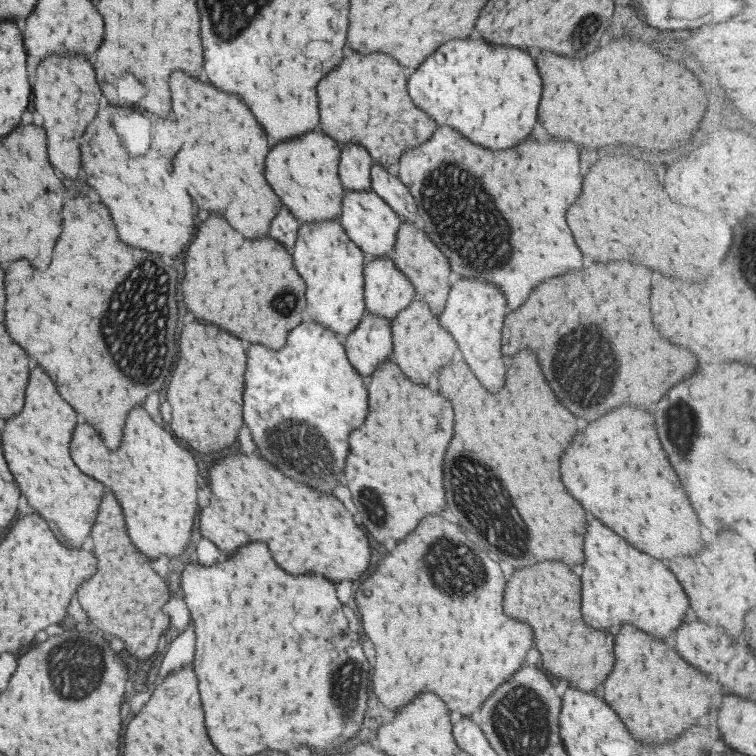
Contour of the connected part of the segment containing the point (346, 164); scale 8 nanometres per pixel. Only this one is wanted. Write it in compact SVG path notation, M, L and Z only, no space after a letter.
M346 146L341 149L339 177L344 189L371 190L370 154L362 146Z

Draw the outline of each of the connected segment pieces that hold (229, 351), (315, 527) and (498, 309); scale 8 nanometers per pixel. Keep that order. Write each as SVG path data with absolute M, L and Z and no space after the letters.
M190 322L186 328L180 334L180 360L166 390L172 408L170 428L180 440L202 454L222 452L236 442L242 426L246 350L242 340L204 322Z
M234 454L226 456L224 462L218 462L210 468L210 488L212 498L210 506L200 512L200 534L214 542L226 556L234 554L246 542L252 542L254 536L262 536L268 544L272 558L292 576L294 572L302 574L322 574L332 582L340 580L358 580L370 568L370 548L368 538L356 526L352 514L334 498L300 486L284 478L270 462L262 460L258 454Z
M458 280L450 290L446 310L440 316L440 324L452 334L458 342L458 348L464 354L466 364L472 368L474 376L480 384L490 392L500 392L504 386L504 360L500 352L500 336L502 336L502 322L506 318L506 298L494 284L486 284L480 280Z

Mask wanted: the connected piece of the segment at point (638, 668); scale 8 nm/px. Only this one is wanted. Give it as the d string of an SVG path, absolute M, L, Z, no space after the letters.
M622 626L620 628L620 634L616 636L616 646L614 646L614 650L616 650L616 664L614 664L614 670L612 670L612 674L610 674L610 678L604 682L604 686L606 686L606 692L604 692L604 700L610 704L610 708L620 716L620 720L626 724L626 728L630 730L630 734L634 736L634 740L638 740L638 742L642 742L642 744L666 744L666 742L672 742L674 738L678 738L682 732L684 732L684 728L688 730L692 724L696 724L704 714L708 714L708 710L712 710L712 706L718 706L718 710L720 710L720 706L724 704L724 686L722 686L722 682L718 680L718 682L710 682L702 672L698 672L698 670L694 670L690 664L686 664L670 646L666 646L664 642L658 642L656 638L650 638L648 634L644 634L642 630L638 630L638 628L634 628L634 626Z

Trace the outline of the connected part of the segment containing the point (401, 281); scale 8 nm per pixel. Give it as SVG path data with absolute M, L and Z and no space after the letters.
M392 256L364 263L363 278L365 307L370 314L392 322L400 310L410 306L410 302L416 299L415 288L398 270Z

